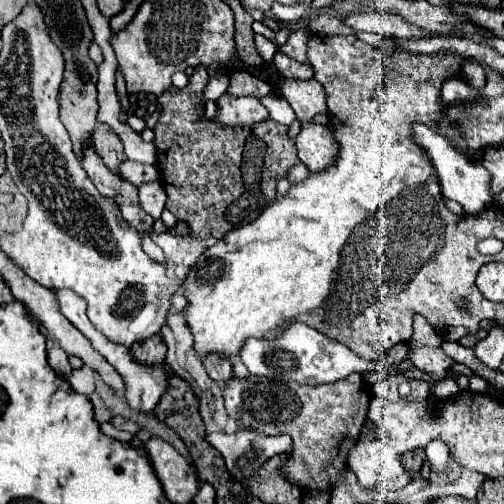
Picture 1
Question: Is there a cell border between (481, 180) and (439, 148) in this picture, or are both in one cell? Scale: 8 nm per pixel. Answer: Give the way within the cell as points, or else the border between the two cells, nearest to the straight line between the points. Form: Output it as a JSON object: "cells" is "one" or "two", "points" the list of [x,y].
{"cells":"one","points":[[458,162]]}

